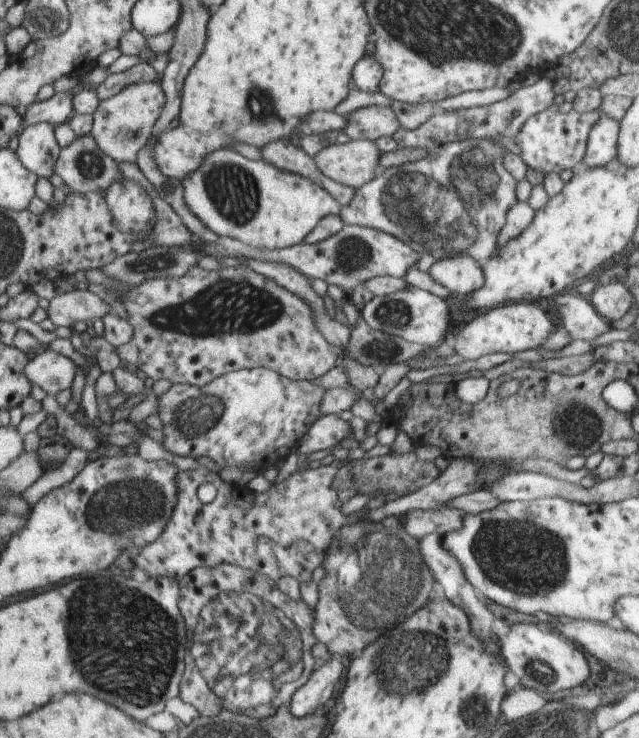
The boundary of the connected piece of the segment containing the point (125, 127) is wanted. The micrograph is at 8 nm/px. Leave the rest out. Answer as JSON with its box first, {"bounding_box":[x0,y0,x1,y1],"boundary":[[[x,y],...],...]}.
{"bounding_box":[93,80,168,164],"boundary":[[[162,80],[134,83],[115,97],[103,101],[98,112],[94,114],[96,122],[93,130],[102,150],[118,162],[138,164],[141,150],[149,145],[167,102],[168,95]]]}

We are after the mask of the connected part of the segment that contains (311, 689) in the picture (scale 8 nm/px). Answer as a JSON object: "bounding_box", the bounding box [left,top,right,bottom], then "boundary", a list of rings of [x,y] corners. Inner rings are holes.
{"bounding_box":[290,656,346,717],"boundary":[[[330,656],[314,674],[310,675],[308,682],[293,694],[290,704],[291,713],[297,717],[305,717],[316,712],[318,706],[328,705],[336,682],[346,672],[346,661],[338,656]]]}

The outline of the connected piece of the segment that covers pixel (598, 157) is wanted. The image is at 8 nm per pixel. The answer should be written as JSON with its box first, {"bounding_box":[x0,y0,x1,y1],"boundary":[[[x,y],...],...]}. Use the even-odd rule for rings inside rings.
{"bounding_box":[584,111,619,167],"boundary":[[[600,111],[600,114],[601,120],[594,124],[589,134],[588,152],[584,158],[588,167],[607,165],[617,156],[619,122],[604,111]]]}

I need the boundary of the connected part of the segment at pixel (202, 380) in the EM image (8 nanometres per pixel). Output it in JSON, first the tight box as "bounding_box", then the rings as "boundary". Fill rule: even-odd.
{"bounding_box":[86,265,344,387],"boundary":[[[194,265],[183,277],[160,277],[130,289],[122,287],[101,269],[90,270],[86,276],[90,282],[123,292],[120,300],[126,304],[129,321],[135,328],[135,337],[130,344],[118,347],[118,352],[124,365],[154,381],[167,378],[174,385],[182,383],[205,387],[225,374],[258,367],[275,370],[289,379],[312,381],[344,363],[340,360],[343,354],[339,353],[339,346],[334,346],[317,327],[313,307],[305,299],[278,286],[277,282],[258,274],[248,265],[226,266],[213,271]]]}

